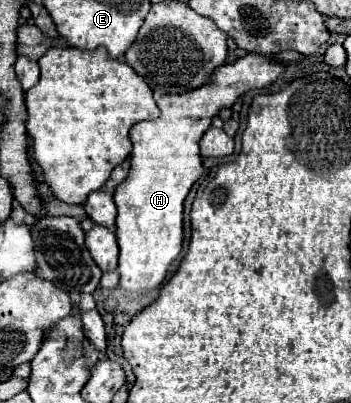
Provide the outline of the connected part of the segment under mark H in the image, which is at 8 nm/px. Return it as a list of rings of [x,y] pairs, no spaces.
[[[248,53],[234,63],[224,63],[218,67],[218,71],[212,71],[212,79],[204,83],[204,87],[198,87],[196,91],[188,91],[182,95],[162,95],[158,99],[158,107],[162,115],[154,121],[140,121],[130,129],[130,141],[134,145],[134,151],[130,155],[130,175],[124,183],[116,187],[114,201],[118,207],[118,217],[116,217],[116,237],[120,245],[120,261],[118,261],[118,271],[120,271],[120,289],[126,295],[138,295],[146,293],[152,289],[158,289],[164,279],[170,263],[180,255],[182,251],[182,205],[184,199],[190,191],[190,187],[200,179],[204,165],[198,153],[198,141],[206,127],[212,125],[212,119],[218,115],[220,109],[232,107],[244,93],[252,89],[264,89],[270,87],[280,73],[286,67],[278,61],[274,61],[272,55],[258,55],[258,53]]]

